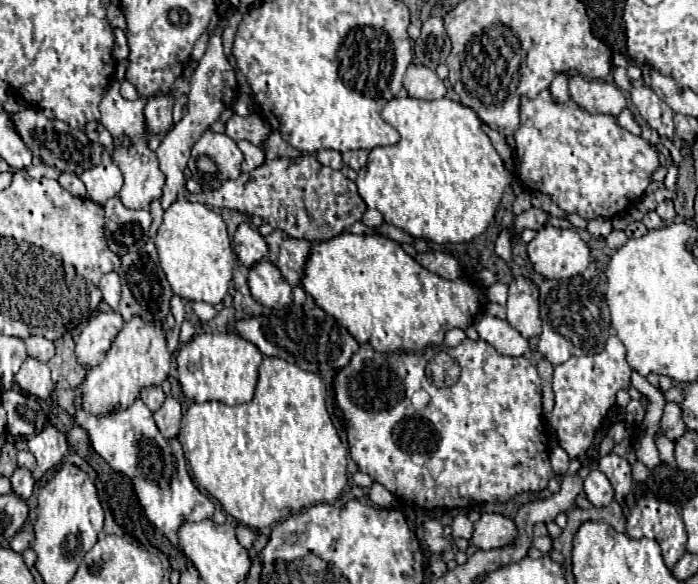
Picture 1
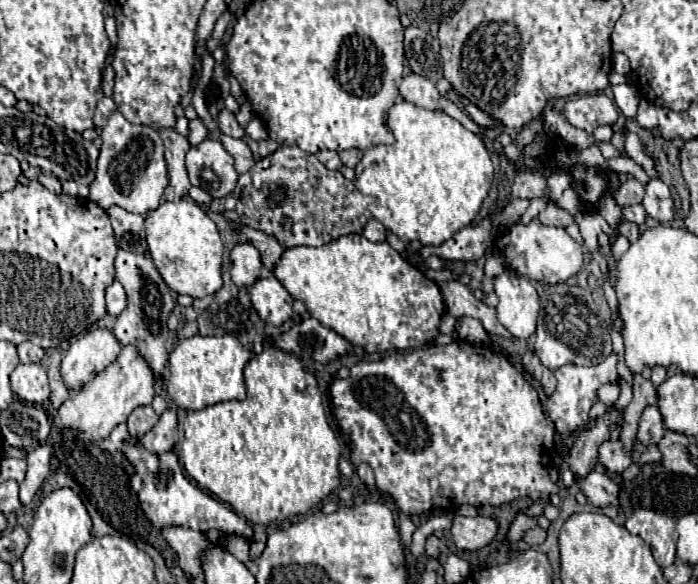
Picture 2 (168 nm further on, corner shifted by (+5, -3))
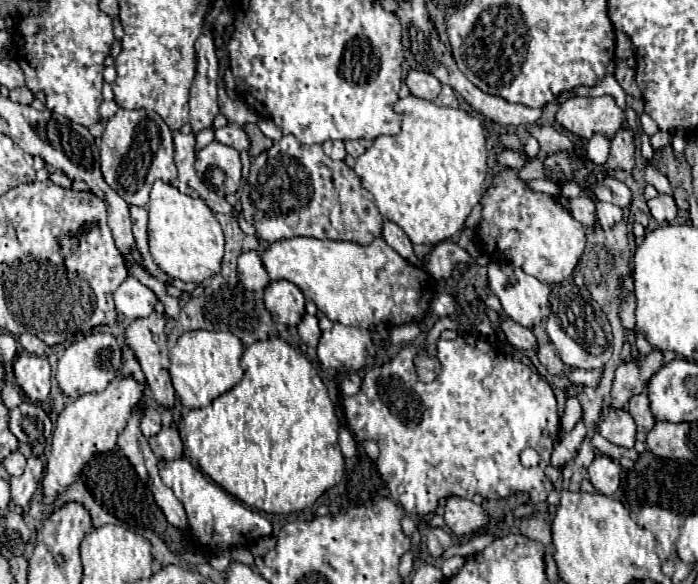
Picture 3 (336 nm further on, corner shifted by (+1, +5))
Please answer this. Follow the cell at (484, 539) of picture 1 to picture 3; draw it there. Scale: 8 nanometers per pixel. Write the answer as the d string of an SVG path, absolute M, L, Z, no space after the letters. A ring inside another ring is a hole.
M459 496L447 498L443 518L445 518L445 524L457 536L473 534L475 530L485 526L489 520L485 510L479 504L475 504L473 500L467 500L467 498L459 498Z

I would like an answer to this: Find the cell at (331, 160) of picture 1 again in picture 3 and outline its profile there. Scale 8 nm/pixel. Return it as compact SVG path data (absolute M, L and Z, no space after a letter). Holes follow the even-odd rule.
M329 140L329 142L325 142L325 144L323 144L323 150L325 150L325 154L327 154L329 158L333 158L333 160L343 160L343 158L347 156L345 146L343 146L341 140Z

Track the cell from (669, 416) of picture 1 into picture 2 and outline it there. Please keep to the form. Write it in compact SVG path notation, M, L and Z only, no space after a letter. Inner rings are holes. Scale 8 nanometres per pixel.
M647 406L641 414L641 422L639 422L639 432L637 438L643 442L643 446L651 444L651 442L659 442L665 434L665 424L663 424L663 416L659 412L657 406Z

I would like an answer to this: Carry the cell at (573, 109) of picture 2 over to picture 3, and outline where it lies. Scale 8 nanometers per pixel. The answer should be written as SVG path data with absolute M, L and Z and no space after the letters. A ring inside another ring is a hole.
M573 96L559 106L555 120L565 130L583 140L589 140L593 134L603 134L605 138L611 138L619 128L623 128L625 112L615 104L611 96Z

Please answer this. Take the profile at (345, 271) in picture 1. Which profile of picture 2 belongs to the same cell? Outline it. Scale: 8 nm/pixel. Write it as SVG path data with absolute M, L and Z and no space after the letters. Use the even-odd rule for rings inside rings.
M349 234L319 248L295 246L283 252L273 274L295 300L301 300L307 306L313 318L317 318L325 328L333 328L353 346L363 348L367 354L413 350L439 336L441 316L445 314L445 302L439 286L405 262L387 242L371 242L361 234Z

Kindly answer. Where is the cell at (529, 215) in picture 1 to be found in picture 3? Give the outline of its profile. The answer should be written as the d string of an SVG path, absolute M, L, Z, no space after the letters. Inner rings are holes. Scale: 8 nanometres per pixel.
M579 196L579 198L573 198L569 200L567 208L571 210L573 218L579 220L583 226L595 226L597 222L597 212L595 212L595 202L589 198L589 196Z

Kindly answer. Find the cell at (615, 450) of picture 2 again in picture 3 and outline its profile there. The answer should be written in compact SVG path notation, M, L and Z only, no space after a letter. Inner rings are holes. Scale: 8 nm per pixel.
M607 408L601 410L599 434L617 446L633 448L635 444L635 422L625 408Z

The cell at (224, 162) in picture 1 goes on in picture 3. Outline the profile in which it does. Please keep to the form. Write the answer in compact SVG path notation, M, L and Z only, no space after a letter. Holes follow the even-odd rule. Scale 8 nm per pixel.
M211 142L195 158L197 176L219 196L235 194L241 182L239 152L231 146Z

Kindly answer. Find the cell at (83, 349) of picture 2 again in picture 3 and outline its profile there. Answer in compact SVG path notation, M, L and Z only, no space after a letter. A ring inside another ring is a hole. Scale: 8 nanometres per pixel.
M93 332L83 340L71 344L57 364L57 382L65 396L79 398L89 392L103 392L107 384L119 376L121 370L121 346L109 332Z

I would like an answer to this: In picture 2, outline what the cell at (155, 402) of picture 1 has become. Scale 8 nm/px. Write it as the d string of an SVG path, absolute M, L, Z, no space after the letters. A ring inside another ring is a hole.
M139 406L131 412L131 416L127 420L127 426L129 426L131 434L145 436L145 432L151 430L157 424L157 420L159 420L159 416L155 414L155 410L151 406Z

